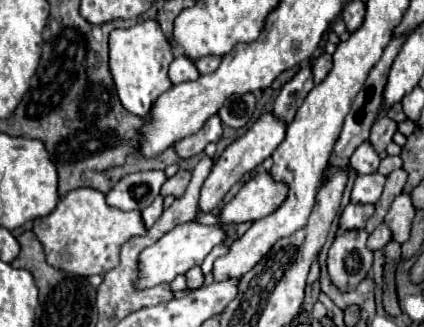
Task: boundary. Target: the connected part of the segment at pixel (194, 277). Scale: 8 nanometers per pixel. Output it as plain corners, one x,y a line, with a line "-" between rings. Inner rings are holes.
192,267
192,269
186,273
186,279
188,279
188,287
190,287
190,289
198,289
198,287
202,287
202,283
204,283
204,273
202,273
200,267

